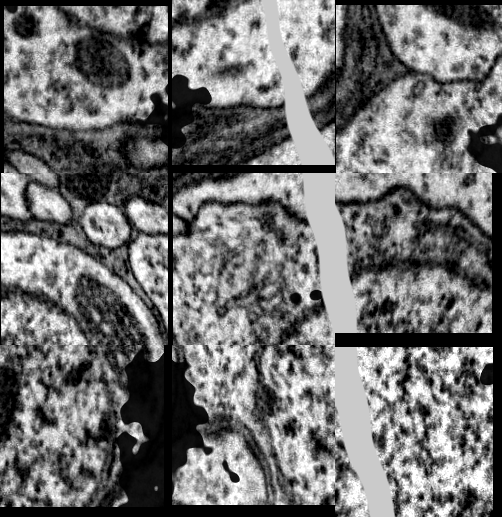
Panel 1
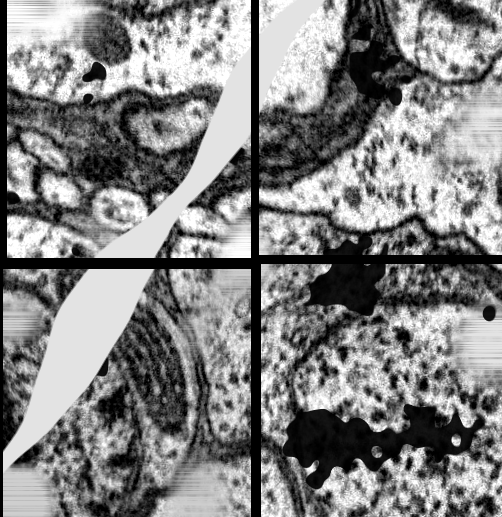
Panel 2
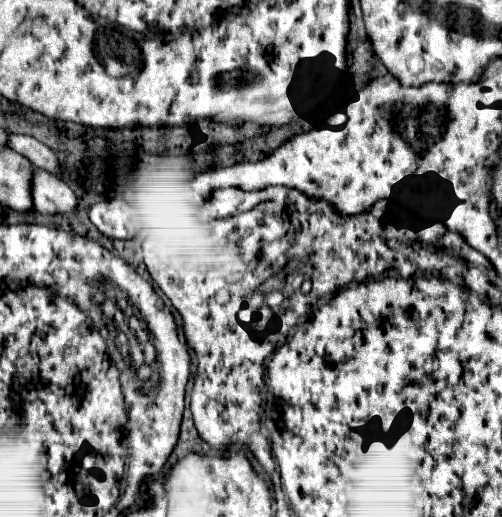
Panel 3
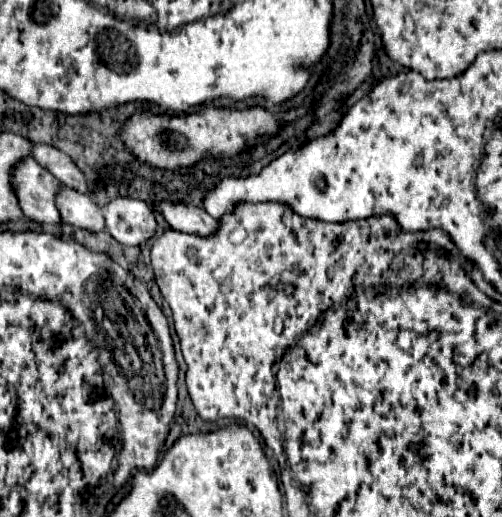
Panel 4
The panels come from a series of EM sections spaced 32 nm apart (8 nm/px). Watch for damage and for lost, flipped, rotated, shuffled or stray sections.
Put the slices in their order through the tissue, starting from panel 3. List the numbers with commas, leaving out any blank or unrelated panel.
3, 1, 2, 4

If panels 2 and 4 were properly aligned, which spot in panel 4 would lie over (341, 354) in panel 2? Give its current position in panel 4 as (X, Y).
(325, 344)

